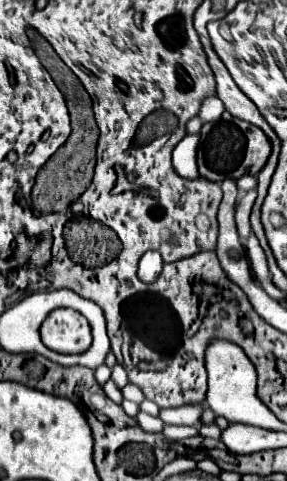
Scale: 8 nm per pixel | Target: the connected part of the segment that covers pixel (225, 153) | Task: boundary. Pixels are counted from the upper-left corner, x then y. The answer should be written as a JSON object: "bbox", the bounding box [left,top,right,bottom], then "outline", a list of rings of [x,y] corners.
{"bbox":[198,113,270,181],"outline":[[[228,113],[214,123],[204,123],[200,131],[198,143],[198,171],[202,177],[210,181],[224,181],[224,179],[238,179],[242,175],[256,177],[258,171],[264,167],[270,155],[270,139],[256,127],[246,121],[240,121]]]}

